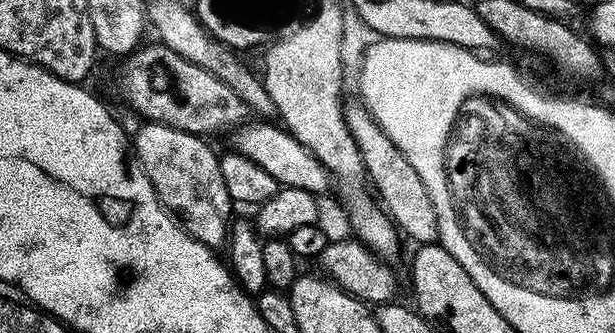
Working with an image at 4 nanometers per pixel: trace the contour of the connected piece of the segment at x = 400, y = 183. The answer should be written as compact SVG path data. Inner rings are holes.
M360 100L344 103L345 119L349 125L351 136L355 136L355 144L363 156L363 164L368 181L375 191L386 214L392 218L394 225L405 235L415 240L414 243L425 245L429 242L437 242L438 217L435 214L435 204L431 204L431 196L427 192L427 184L411 168L411 160L399 152L399 148L383 132L383 128L373 119L373 113L365 107Z

